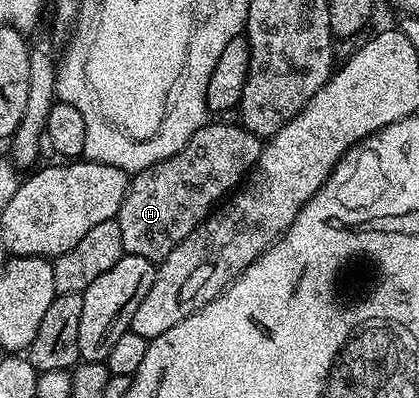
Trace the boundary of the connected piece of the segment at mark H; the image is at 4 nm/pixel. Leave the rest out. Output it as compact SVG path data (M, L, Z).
M211 120L207 122L176 156L168 156L168 160L160 160L160 164L152 164L152 168L144 168L133 175L130 186L126 190L124 200L120 204L116 221L120 228L120 240L125 253L144 256L155 264L162 261L195 230L198 225L211 216L212 211L249 175L264 145L263 139L248 132L241 124L234 126L230 120Z

